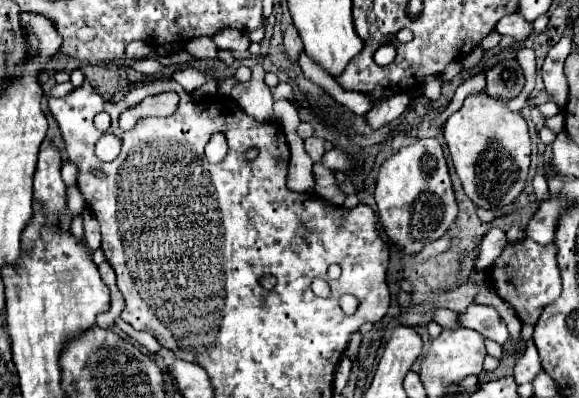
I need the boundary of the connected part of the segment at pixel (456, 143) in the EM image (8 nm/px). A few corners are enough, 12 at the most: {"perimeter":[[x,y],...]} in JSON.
{"perimeter":[[470,94],[444,140],[476,206],[522,194],[530,166],[524,116]]}

